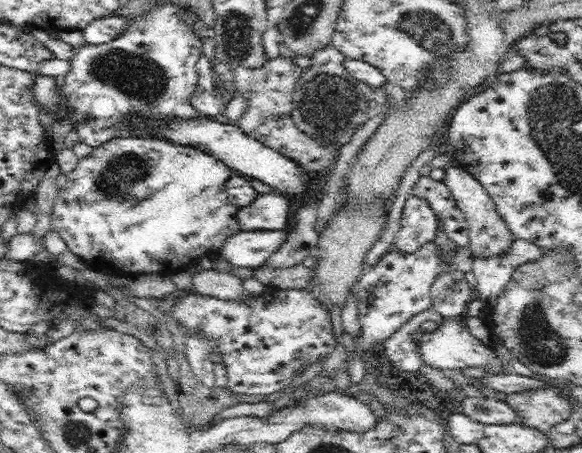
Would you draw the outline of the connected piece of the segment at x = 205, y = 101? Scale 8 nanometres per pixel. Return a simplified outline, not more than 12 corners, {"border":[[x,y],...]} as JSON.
{"border":[[207,56],[191,105],[207,118],[223,115],[238,96],[223,87]]}

